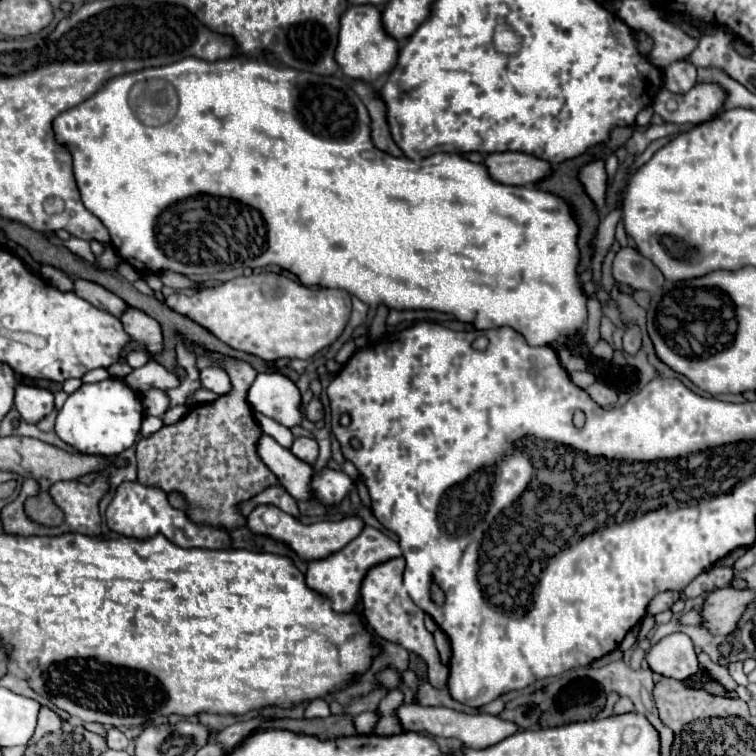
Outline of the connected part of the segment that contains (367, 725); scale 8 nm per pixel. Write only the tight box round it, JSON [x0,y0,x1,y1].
[354,711,380,735]

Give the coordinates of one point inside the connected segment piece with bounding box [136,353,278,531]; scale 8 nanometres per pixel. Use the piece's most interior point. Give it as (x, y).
(210, 455)

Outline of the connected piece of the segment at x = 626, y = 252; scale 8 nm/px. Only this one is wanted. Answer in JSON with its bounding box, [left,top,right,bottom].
[614,247,664,291]

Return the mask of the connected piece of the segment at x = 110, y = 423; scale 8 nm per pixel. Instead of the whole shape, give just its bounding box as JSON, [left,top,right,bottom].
[56,379,144,455]

